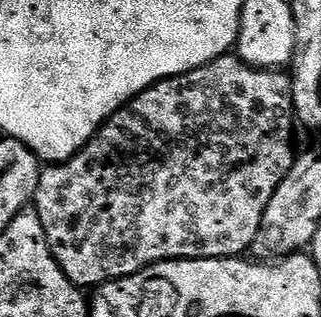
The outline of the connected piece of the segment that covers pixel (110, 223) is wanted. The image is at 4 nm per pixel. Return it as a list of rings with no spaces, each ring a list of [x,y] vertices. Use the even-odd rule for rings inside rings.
[[[228,54],[228,55],[226,55],[226,56],[218,56],[218,57],[217,57],[217,58],[216,58],[216,60],[214,60],[214,61],[213,61],[213,62],[209,62],[209,63],[208,63],[208,64],[206,64],[206,65],[205,65],[205,66],[201,66],[201,67],[200,67],[200,68],[194,68],[194,70],[192,70],[192,72],[186,72],[186,73],[185,73],[185,74],[181,74],[181,75],[180,75],[180,76],[171,76],[171,77],[169,77],[169,79],[167,79],[167,80],[159,80],[159,81],[158,81],[158,82],[157,82],[157,83],[155,83],[155,84],[154,84],[154,86],[153,86],[153,87],[151,87],[151,88],[147,88],[147,89],[145,89],[145,90],[144,90],[144,92],[143,92],[143,93],[141,93],[141,95],[139,95],[139,96],[136,96],[136,97],[135,97],[135,99],[134,99],[134,100],[131,100],[131,101],[129,101],[129,103],[127,103],[127,104],[124,104],[124,105],[123,105],[123,107],[122,107],[122,108],[120,108],[120,109],[119,109],[119,111],[117,111],[117,112],[114,112],[114,114],[112,114],[112,115],[111,115],[111,117],[109,117],[109,118],[108,118],[108,120],[107,120],[107,121],[106,121],[106,122],[105,122],[105,123],[104,123],[104,124],[100,124],[100,126],[99,126],[99,131],[98,131],[98,132],[96,132],[96,133],[95,133],[95,136],[94,136],[94,137],[93,137],[93,138],[92,138],[92,140],[91,140],[91,141],[89,141],[89,143],[87,143],[87,144],[86,144],[86,145],[85,145],[85,147],[83,147],[83,149],[82,149],[82,150],[81,150],[81,151],[79,151],[79,153],[78,153],[78,154],[76,154],[76,155],[75,155],[75,156],[71,156],[71,157],[70,157],[70,158],[68,158],[68,160],[65,160],[65,161],[62,161],[62,162],[55,162],[55,163],[52,163],[52,164],[51,164],[51,165],[50,165],[50,166],[47,166],[47,167],[44,167],[44,168],[43,168],[43,169],[42,169],[42,171],[40,171],[40,174],[39,174],[39,185],[38,185],[38,186],[37,186],[37,190],[36,190],[36,191],[35,191],[35,199],[34,199],[34,201],[33,201],[33,207],[34,207],[34,209],[35,209],[35,213],[37,213],[37,214],[38,214],[38,216],[39,216],[39,217],[40,217],[40,218],[41,218],[41,226],[45,226],[45,234],[46,234],[46,235],[47,235],[47,241],[48,241],[48,242],[49,242],[49,246],[50,246],[50,247],[51,247],[51,254],[52,254],[52,256],[54,256],[54,257],[55,257],[55,260],[56,260],[56,262],[58,262],[58,263],[59,263],[59,265],[60,265],[60,266],[61,266],[61,270],[62,270],[62,271],[63,271],[63,272],[64,272],[64,274],[66,274],[66,276],[68,276],[68,277],[69,277],[69,279],[71,279],[71,281],[73,281],[73,283],[74,283],[74,284],[75,284],[75,285],[77,285],[77,286],[78,286],[78,287],[79,287],[79,288],[82,288],[82,289],[84,289],[84,290],[94,290],[94,289],[96,289],[96,288],[98,288],[98,287],[99,287],[99,285],[101,285],[101,284],[107,284],[107,283],[109,283],[109,281],[110,281],[110,280],[120,280],[120,279],[121,279],[121,278],[125,278],[125,277],[126,277],[126,276],[132,276],[132,275],[133,275],[133,274],[137,274],[137,273],[138,273],[138,272],[139,272],[139,271],[140,271],[140,270],[141,270],[141,269],[142,269],[142,268],[147,268],[147,267],[149,267],[149,265],[150,265],[150,264],[160,264],[160,263],[161,263],[161,262],[162,262],[162,260],[221,260],[221,259],[224,259],[224,258],[239,258],[239,257],[242,257],[242,256],[243,256],[243,255],[244,255],[244,253],[246,253],[246,252],[247,252],[247,251],[248,251],[248,249],[250,249],[250,246],[251,246],[251,243],[253,243],[253,241],[254,241],[254,240],[255,240],[255,239],[256,239],[256,238],[257,238],[257,234],[258,234],[258,233],[259,233],[259,227],[260,227],[260,226],[261,226],[261,218],[262,218],[262,217],[263,217],[263,215],[264,215],[264,214],[265,214],[265,210],[266,210],[266,209],[267,209],[267,207],[268,207],[268,206],[269,206],[269,202],[270,202],[270,201],[271,201],[271,199],[272,199],[272,198],[273,198],[273,194],[274,194],[274,193],[275,193],[275,191],[276,191],[276,190],[277,190],[277,188],[278,188],[278,187],[279,187],[279,186],[281,186],[281,182],[282,182],[282,181],[283,181],[283,179],[284,179],[284,178],[286,178],[286,177],[287,177],[287,175],[288,175],[288,174],[289,174],[289,172],[290,172],[290,170],[291,170],[291,167],[292,167],[292,166],[293,166],[293,165],[295,165],[295,157],[296,157],[296,155],[297,155],[297,148],[296,148],[296,145],[295,145],[295,148],[294,148],[294,146],[293,146],[293,145],[291,145],[291,124],[292,124],[292,128],[293,128],[293,121],[294,121],[294,120],[295,120],[295,103],[294,103],[294,102],[293,102],[293,98],[292,98],[292,97],[291,97],[291,77],[290,77],[290,75],[288,75],[288,73],[287,73],[287,72],[286,72],[286,71],[283,71],[283,70],[272,70],[272,69],[270,69],[270,68],[254,68],[254,66],[252,66],[252,64],[247,64],[247,63],[246,63],[246,62],[244,62],[244,61],[243,61],[243,60],[240,60],[240,59],[239,59],[239,57],[238,57],[238,55],[235,55],[235,54]]]

